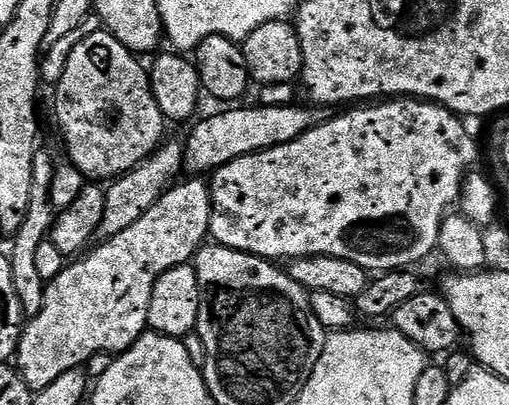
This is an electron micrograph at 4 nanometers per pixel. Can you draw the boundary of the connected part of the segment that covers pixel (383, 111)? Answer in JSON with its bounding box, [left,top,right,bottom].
[209,97,475,273]

